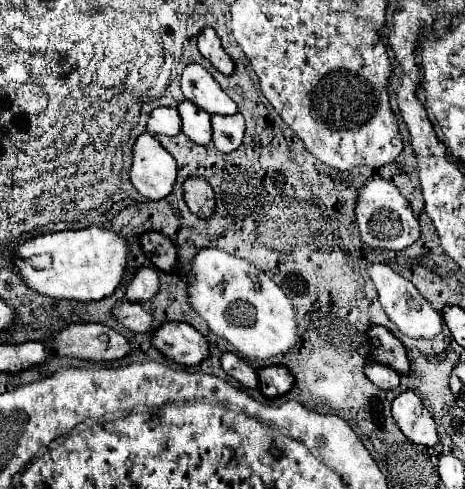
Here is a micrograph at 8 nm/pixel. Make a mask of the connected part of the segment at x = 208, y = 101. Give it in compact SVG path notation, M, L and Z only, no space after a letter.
M198 63L186 65L182 73L182 93L188 101L194 101L200 109L214 115L236 113L236 103L226 95L226 91L216 83L216 79Z

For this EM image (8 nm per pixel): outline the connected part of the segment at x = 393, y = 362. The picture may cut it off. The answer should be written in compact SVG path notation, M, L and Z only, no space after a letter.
M372 325L372 329L368 329L366 333L368 337L378 337L382 341L382 357L374 357L374 361L390 365L398 373L408 373L408 357L404 353L404 345L400 345L400 341L396 341L396 337L388 329Z

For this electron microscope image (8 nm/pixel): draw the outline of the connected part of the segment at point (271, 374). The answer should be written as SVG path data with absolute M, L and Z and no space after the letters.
M272 365L272 367L262 367L258 369L258 387L264 397L280 397L290 391L294 385L294 377L284 369L284 365Z

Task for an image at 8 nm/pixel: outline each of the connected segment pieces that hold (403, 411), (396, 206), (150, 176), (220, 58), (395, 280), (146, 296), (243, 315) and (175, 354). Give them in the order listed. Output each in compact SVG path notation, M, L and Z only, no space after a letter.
M404 391L392 401L392 415L400 427L400 431L414 443L420 445L436 445L438 433L432 415L424 407L424 403L412 393Z
M372 177L364 183L364 187L358 191L356 199L356 223L360 229L360 239L374 247L374 249L406 249L420 237L420 225L416 217L412 215L410 203L400 195L398 187L382 177Z
M142 133L132 147L130 181L136 191L150 199L164 199L176 181L176 161L150 133Z
M212 27L204 29L200 35L198 35L198 51L224 75L232 75L234 71L234 63L232 59L226 55L226 51L222 49L222 43L216 35L216 31Z
M374 263L374 265L368 265L366 267L372 283L376 285L376 291L378 291L378 299L386 311L386 315L390 317L390 321L402 331L406 333L408 337L422 337L422 339L432 339L436 337L436 333L440 333L442 329L442 315L432 309L432 305L418 293L418 289L408 281L404 279L402 275L398 275L396 271L392 271L388 265L382 265L382 263Z
M140 267L126 285L126 297L132 303L146 303L156 293L158 293L158 275L154 269L148 267Z
M200 249L192 257L194 283L188 287L188 303L208 327L228 339L244 357L266 359L286 353L296 341L296 313L286 293L248 261L220 249Z
M162 323L152 331L152 345L180 365L198 365L208 357L208 341L186 323Z

